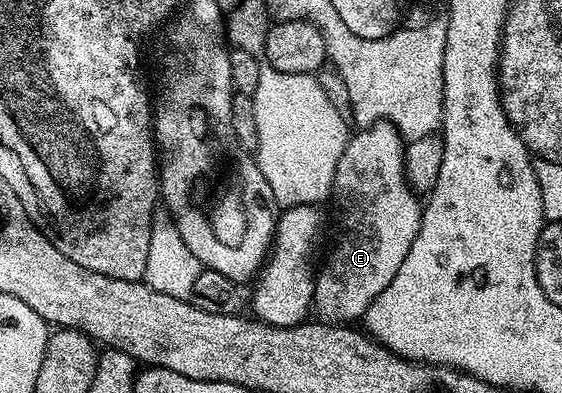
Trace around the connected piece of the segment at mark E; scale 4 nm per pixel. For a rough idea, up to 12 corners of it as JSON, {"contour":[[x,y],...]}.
{"contour":[[392,124],[359,128],[333,178],[339,241],[314,311],[350,325],[397,278],[423,204]]}

